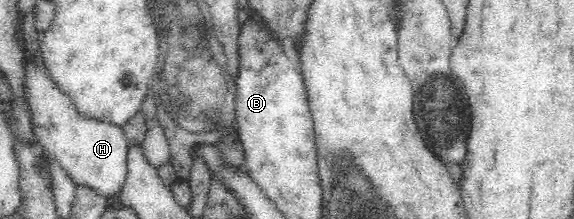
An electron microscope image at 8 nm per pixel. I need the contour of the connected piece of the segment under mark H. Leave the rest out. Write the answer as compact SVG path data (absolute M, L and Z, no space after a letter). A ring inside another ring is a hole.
M27 58L27 94L30 94L35 136L47 150L48 158L56 160L74 183L96 190L105 200L119 195L127 177L129 149L122 127L80 117L72 108L72 101L48 80L42 61L37 63Z

